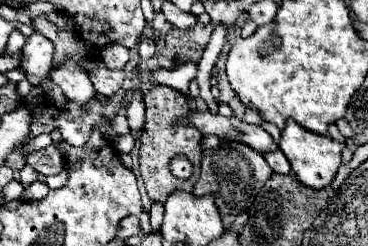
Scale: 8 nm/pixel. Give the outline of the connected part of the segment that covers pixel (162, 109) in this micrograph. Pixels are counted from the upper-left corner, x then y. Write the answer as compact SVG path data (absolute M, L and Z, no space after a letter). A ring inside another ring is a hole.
M153 86L145 92L143 104L145 104L145 128L141 134L141 148L139 148L141 178L145 182L149 198L165 202L165 198L173 190L185 190L185 192L193 190L193 184L199 178L199 164L201 164L199 142L201 142L203 134L193 124L185 122L187 116L191 114L191 108L189 108L187 98L179 90L175 90L171 86ZM177 154L187 154L187 158L193 164L193 176L187 180L175 178L171 174L171 158Z

